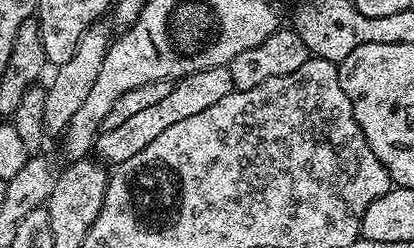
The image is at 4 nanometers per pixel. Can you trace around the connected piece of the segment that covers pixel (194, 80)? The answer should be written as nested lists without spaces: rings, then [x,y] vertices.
[[[228,67],[203,69],[199,73],[191,73],[187,77],[178,79],[174,82],[171,93],[163,97],[163,101],[150,105],[148,109],[142,109],[140,113],[132,115],[128,121],[123,121],[123,125],[119,125],[116,129],[101,131],[95,139],[96,158],[105,165],[116,165],[127,161],[135,157],[139,149],[147,149],[147,145],[151,145],[151,141],[155,141],[155,137],[159,137],[163,129],[184,121],[186,117],[191,117],[195,113],[203,113],[203,109],[217,104],[222,97],[227,97],[227,93],[231,93],[234,89]]]

